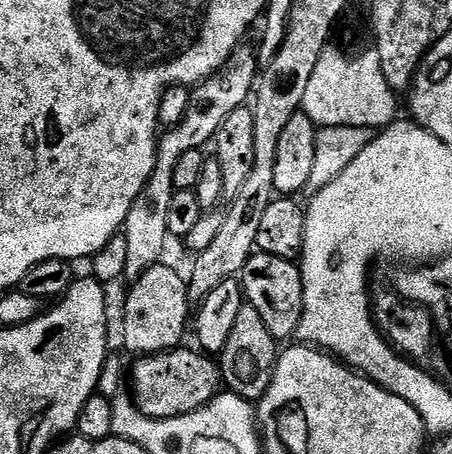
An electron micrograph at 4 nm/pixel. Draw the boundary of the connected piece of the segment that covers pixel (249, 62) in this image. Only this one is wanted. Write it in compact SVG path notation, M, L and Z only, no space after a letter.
M248 46L241 47L232 55L225 68L202 84L197 84L191 89L192 101L184 112L177 128L172 128L168 133L159 137L156 146L156 165L134 206L130 206L130 214L126 214L122 234L126 238L127 257L124 280L131 282L142 278L150 266L161 263L165 259L164 247L170 243L168 235L168 218L170 211L170 198L177 192L174 186L174 169L182 158L182 154L195 148L204 148L215 137L216 131L234 114L234 110L245 107L253 95L258 84L258 56Z

